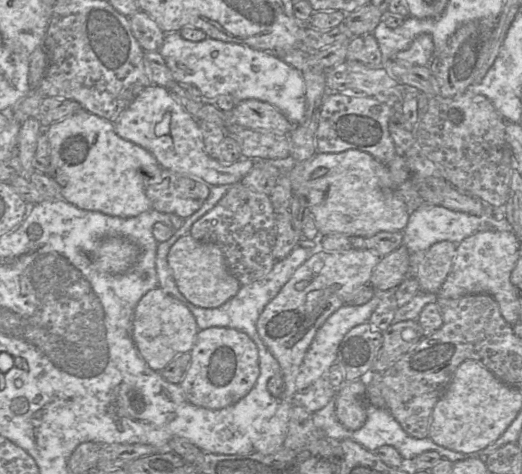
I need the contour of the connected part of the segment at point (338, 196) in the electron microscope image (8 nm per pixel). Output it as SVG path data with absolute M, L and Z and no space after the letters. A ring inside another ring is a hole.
M349 149L340 153L317 152L310 159L285 166L293 194L305 197L321 236L339 233L369 238L378 232L402 232L409 218L407 206L395 192L385 164L370 154Z

